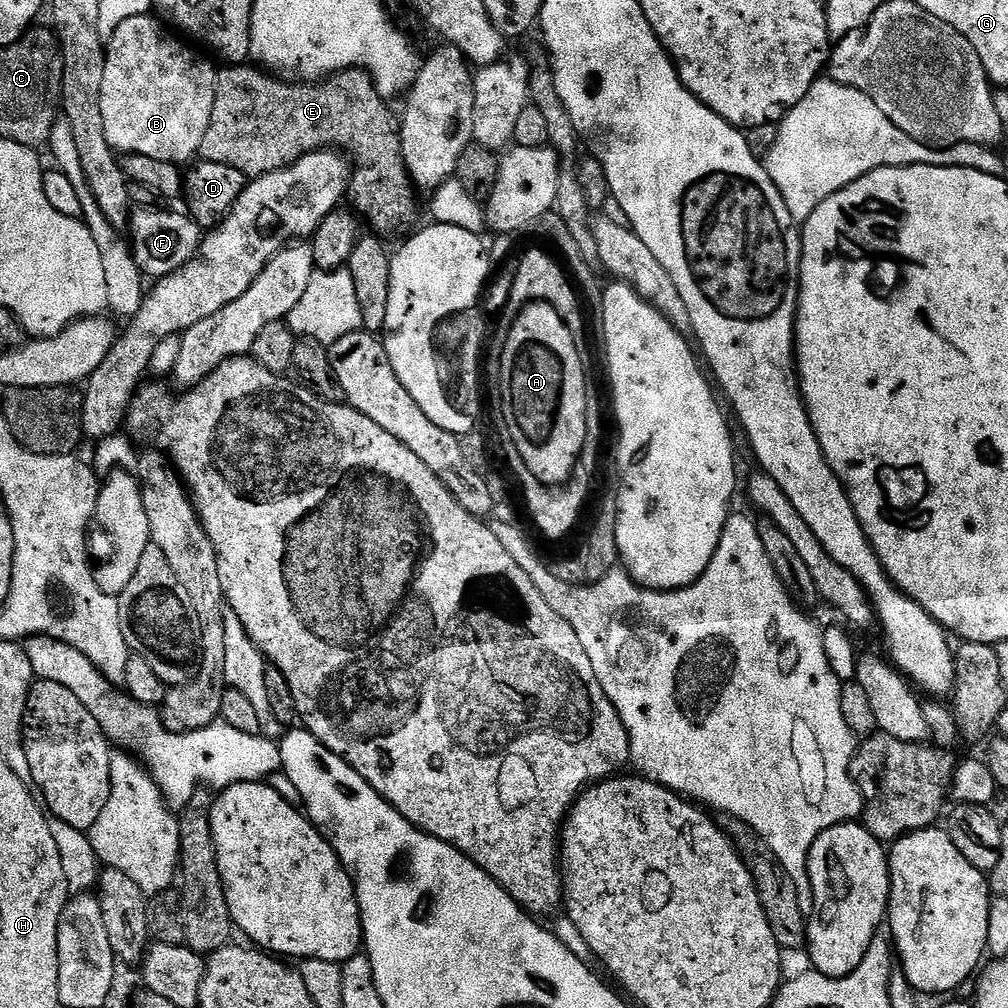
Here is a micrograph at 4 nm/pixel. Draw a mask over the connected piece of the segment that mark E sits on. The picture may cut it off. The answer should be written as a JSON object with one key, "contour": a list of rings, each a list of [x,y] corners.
{"contour":[[[224,66],[216,73],[216,97],[210,126],[202,139],[200,160],[234,166],[246,178],[264,176],[288,168],[298,158],[321,150],[343,150],[350,157],[352,179],[348,181],[347,203],[357,217],[381,238],[407,238],[417,231],[420,200],[408,175],[400,145],[400,116],[392,113],[389,101],[376,89],[372,75],[361,68],[336,72],[319,82],[289,82],[256,66]]]}

